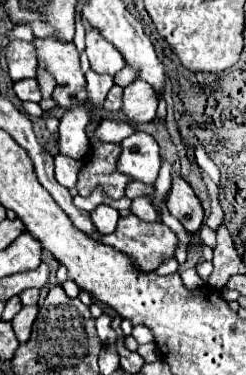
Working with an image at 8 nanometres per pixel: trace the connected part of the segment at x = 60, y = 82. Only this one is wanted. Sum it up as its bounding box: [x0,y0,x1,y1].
[32,37,86,109]

